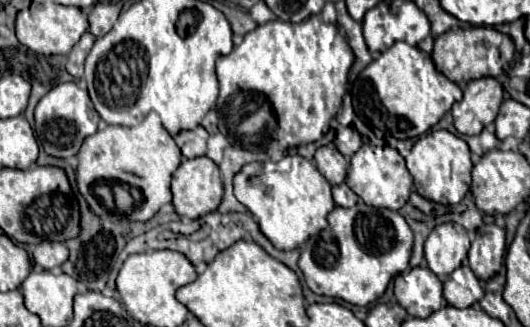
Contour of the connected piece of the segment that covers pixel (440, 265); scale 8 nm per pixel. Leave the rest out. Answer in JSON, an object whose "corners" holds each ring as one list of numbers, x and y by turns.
{"corners":[[454,222,436,226,424,242,424,258,428,268,442,280,462,264,468,250,468,234,460,224]]}

